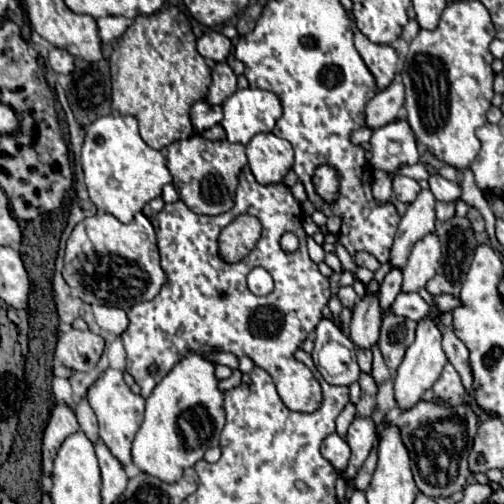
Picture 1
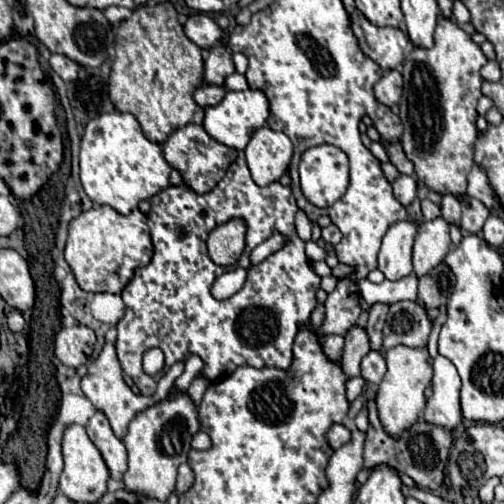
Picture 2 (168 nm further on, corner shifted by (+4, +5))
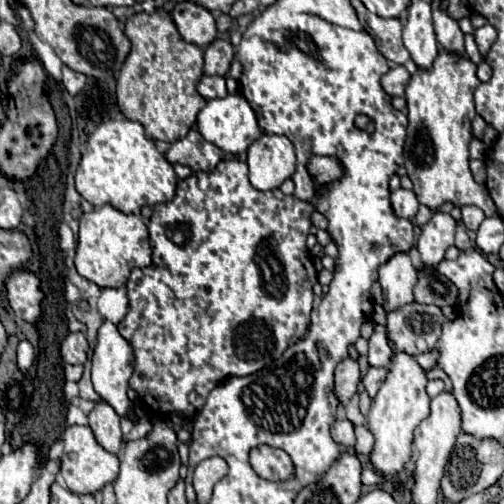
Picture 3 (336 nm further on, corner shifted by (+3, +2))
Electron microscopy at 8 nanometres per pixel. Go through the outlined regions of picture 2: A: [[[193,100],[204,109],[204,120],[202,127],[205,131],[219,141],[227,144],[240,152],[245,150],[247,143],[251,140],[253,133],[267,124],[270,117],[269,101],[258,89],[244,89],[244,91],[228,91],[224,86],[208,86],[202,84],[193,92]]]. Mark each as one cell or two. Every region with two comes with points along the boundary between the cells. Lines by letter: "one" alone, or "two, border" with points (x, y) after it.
A: two, border (226, 90), (219, 102), (213, 106), (208, 106), (204, 110)

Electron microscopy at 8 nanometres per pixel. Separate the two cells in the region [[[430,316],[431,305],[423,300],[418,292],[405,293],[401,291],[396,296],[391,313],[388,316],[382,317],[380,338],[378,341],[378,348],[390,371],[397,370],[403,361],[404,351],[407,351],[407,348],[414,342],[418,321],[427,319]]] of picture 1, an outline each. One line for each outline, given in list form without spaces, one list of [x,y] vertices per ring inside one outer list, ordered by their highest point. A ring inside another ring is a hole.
[[[401,291],[396,296],[391,313],[410,320],[421,321],[431,316],[431,305],[423,300],[418,292],[405,293]]]
[[[393,313],[382,317],[378,348],[390,371],[397,370],[404,357],[404,351],[415,340],[418,321]]]

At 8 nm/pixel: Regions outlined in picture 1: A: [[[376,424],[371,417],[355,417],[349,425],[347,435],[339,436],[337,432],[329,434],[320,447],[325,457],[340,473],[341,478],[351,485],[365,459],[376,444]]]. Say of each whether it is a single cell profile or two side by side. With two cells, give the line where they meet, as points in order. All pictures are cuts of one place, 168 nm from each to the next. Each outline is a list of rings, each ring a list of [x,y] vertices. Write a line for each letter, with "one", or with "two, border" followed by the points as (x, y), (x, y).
A: two, border (345, 437), (344, 439), (349, 446), (350, 454), (346, 466), (339, 472)

